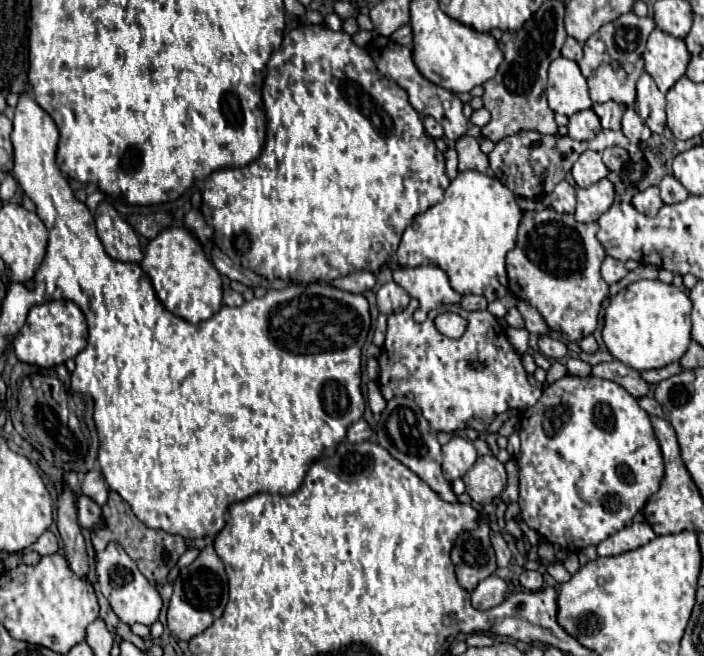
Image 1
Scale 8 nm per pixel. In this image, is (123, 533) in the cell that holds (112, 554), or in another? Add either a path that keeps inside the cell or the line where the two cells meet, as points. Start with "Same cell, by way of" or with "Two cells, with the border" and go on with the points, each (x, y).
Two cells, with the border (96, 552), (103, 551), (110, 542), (116, 541), (120, 543), (127, 552), (127, 555), (137, 563), (141, 573), (153, 585), (157, 586)

